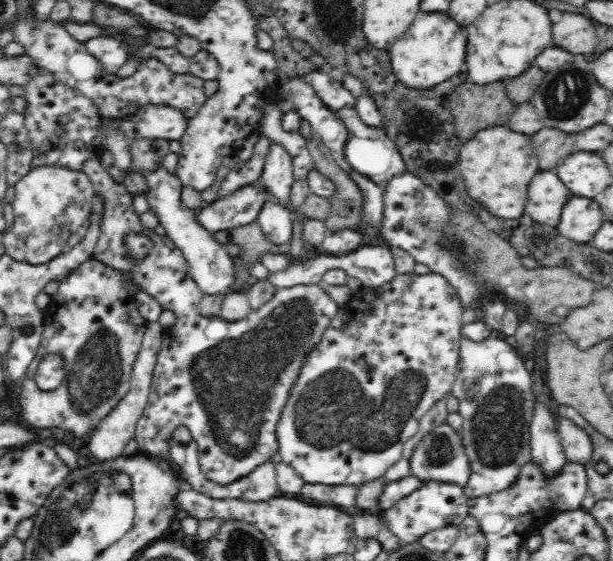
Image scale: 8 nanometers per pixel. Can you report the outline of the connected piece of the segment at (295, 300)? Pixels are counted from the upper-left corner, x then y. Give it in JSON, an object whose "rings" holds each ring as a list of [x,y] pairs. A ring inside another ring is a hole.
{"rings":[[[88,158],[88,161],[84,162],[81,170],[89,176],[89,179],[94,185],[95,192],[99,194],[105,202],[101,233],[98,244],[93,253],[93,258],[102,261],[109,267],[126,271],[126,273],[130,275],[130,278],[133,280],[136,279],[141,283],[142,291],[157,300],[163,311],[171,310],[177,316],[176,324],[167,330],[163,336],[163,341],[159,353],[157,354],[157,361],[153,368],[149,399],[145,409],[143,410],[142,416],[139,418],[136,425],[133,440],[136,444],[138,444],[138,452],[146,454],[150,457],[160,457],[162,460],[170,463],[169,439],[172,438],[175,427],[184,425],[188,428],[188,430],[190,430],[193,442],[197,445],[197,452],[199,453],[199,468],[203,473],[203,477],[211,482],[216,482],[219,486],[228,486],[228,484],[238,482],[240,478],[244,478],[245,476],[248,476],[250,472],[256,470],[258,466],[262,466],[262,464],[272,461],[270,458],[276,458],[278,454],[277,451],[279,450],[277,435],[275,434],[276,424],[279,422],[282,410],[284,410],[284,406],[288,400],[288,394],[292,389],[292,384],[296,382],[296,378],[298,378],[298,374],[300,374],[300,366],[303,366],[303,362],[306,360],[308,352],[310,352],[310,350],[318,344],[324,329],[326,329],[328,324],[330,324],[332,318],[335,318],[338,314],[340,306],[336,304],[336,301],[330,298],[330,295],[319,284],[308,284],[284,287],[281,289],[278,288],[270,301],[260,306],[260,308],[253,310],[246,318],[238,319],[236,322],[228,322],[219,315],[212,316],[210,318],[208,318],[208,316],[200,315],[199,302],[204,295],[202,294],[200,287],[196,284],[196,281],[192,278],[189,264],[187,263],[186,258],[184,258],[184,254],[175,246],[174,241],[166,234],[161,236],[152,235],[152,252],[150,252],[146,257],[140,258],[140,260],[135,260],[135,258],[132,257],[130,250],[128,250],[128,247],[125,246],[124,241],[124,238],[133,231],[143,231],[140,219],[138,218],[139,215],[134,212],[134,208],[132,207],[134,194],[128,193],[128,191],[126,191],[126,187],[123,187],[122,184],[114,183],[114,181],[112,181],[112,177],[110,177],[110,173],[108,173],[106,167],[104,167],[104,164],[102,164],[100,160],[97,160],[97,158]]]}

